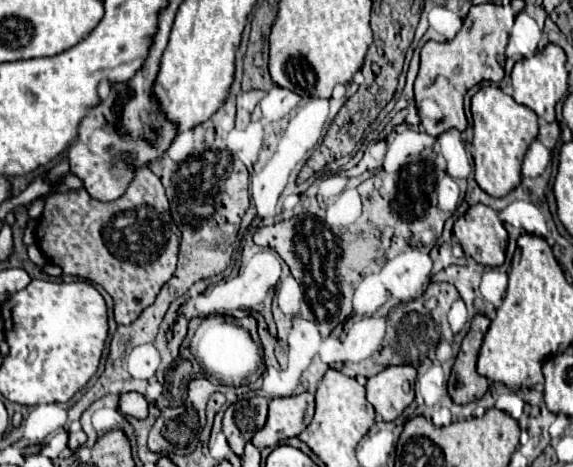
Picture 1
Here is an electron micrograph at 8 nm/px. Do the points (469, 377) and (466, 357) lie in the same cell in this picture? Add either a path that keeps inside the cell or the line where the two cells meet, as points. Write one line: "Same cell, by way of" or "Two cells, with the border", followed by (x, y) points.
Same cell, by way of (467, 367)

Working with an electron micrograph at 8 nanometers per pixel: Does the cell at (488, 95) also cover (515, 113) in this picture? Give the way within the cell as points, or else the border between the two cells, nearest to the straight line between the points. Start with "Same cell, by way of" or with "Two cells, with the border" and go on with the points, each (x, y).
Same cell, by way of (499, 97)

